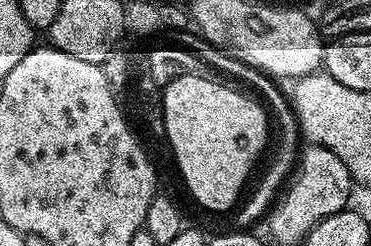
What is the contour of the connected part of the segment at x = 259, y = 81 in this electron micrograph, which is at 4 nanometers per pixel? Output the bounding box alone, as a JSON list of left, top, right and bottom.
[176,30,301,229]

